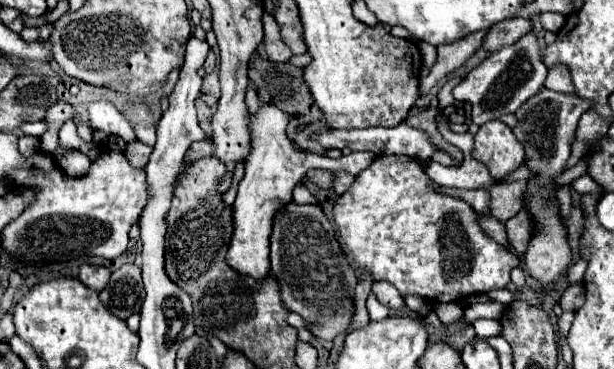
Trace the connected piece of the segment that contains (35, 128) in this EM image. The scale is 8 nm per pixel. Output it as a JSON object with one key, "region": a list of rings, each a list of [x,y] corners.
{"region":[[[38,121],[38,123],[22,123],[22,125],[20,125],[20,133],[40,137],[40,135],[46,131],[44,127],[46,127],[46,125],[44,125],[44,121]]]}

